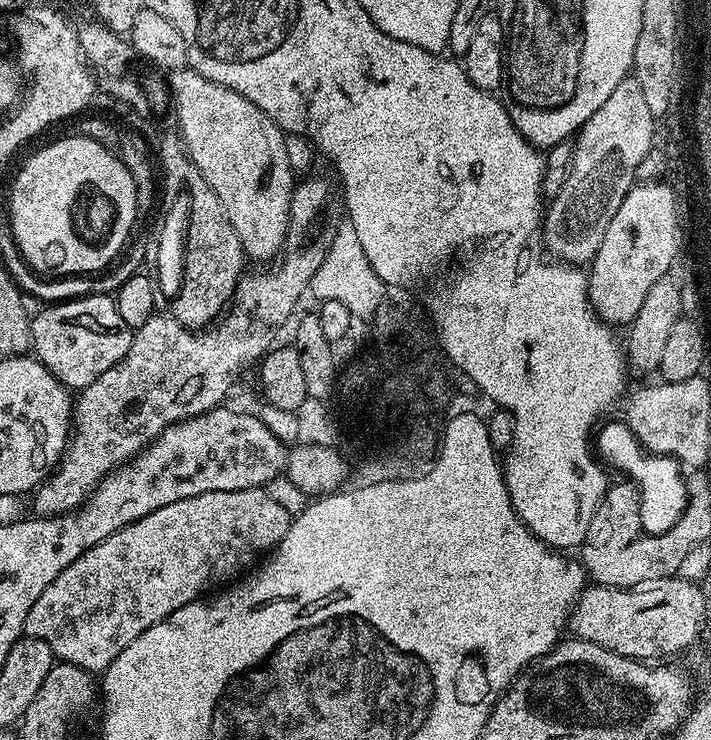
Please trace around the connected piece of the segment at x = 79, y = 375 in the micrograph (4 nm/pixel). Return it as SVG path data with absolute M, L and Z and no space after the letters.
M91 294L77 299L68 299L63 302L44 306L40 313L31 317L32 321L32 347L35 359L44 364L60 379L61 384L69 390L82 390L90 386L110 366L114 366L130 350L133 329L122 322L122 314L118 314L118 306L115 299L108 294Z

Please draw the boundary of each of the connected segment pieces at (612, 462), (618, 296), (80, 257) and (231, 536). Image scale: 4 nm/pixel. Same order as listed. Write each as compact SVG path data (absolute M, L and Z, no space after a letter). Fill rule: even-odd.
M622 420L610 422L603 426L594 440L597 457L607 466L624 470L637 486L640 493L640 526L647 535L660 535L670 531L681 517L683 509L679 507L688 490L679 461L671 456L660 457L643 448L628 424Z
M637 182L626 194L622 206L618 206L618 214L606 226L606 238L602 238L602 246L598 246L595 256L590 261L592 272L588 277L588 298L591 307L596 309L597 316L609 325L631 325L633 318L642 310L642 301L650 294L650 286L658 282L667 272L673 271L676 255L682 252L686 232L679 222L677 211L673 209L673 195L677 189L666 182Z
M73 134L73 136L66 137L65 140L56 140L53 144L46 145L41 152L34 153L25 162L24 169L17 174L16 181L12 184L12 221L10 221L12 239L16 241L20 255L26 261L28 267L40 274L55 274L61 278L71 277L73 274L96 274L101 270L107 269L125 251L126 245L130 240L128 235L131 234L132 227L136 224L136 216L138 217L136 183L130 174L130 170L107 144L99 140L91 140L88 136Z
M263 487L247 488L246 490L222 490L221 492L182 498L182 502L170 502L170 506L162 506L162 510L154 510L154 514L146 514L146 518L138 518L122 530L110 534L110 538L98 542L90 550L86 550L86 554L82 554L77 560L70 562L70 566L66 566L66 570L62 570L62 574L58 574L58 578L54 578L54 582L50 582L50 586L46 586L46 590L42 590L42 598L38 598L38 602L34 602L34 606L30 606L30 612L24 623L24 633L33 640L46 642L57 661L85 668L93 674L103 673L104 669L110 666L110 662L114 662L114 658L118 658L118 654L122 654L122 650L126 650L126 646L130 646L130 642L134 642L134 638L138 638L138 634L150 630L150 626L162 622L162 618L174 614L174 610L186 606L192 600L201 599L207 588L217 587L216 589L219 589L221 586L235 581L249 567L247 564L255 556L263 557L265 553L275 548L279 540L286 534L289 523L290 517L287 510L278 506L278 502L274 502L274 498Z

